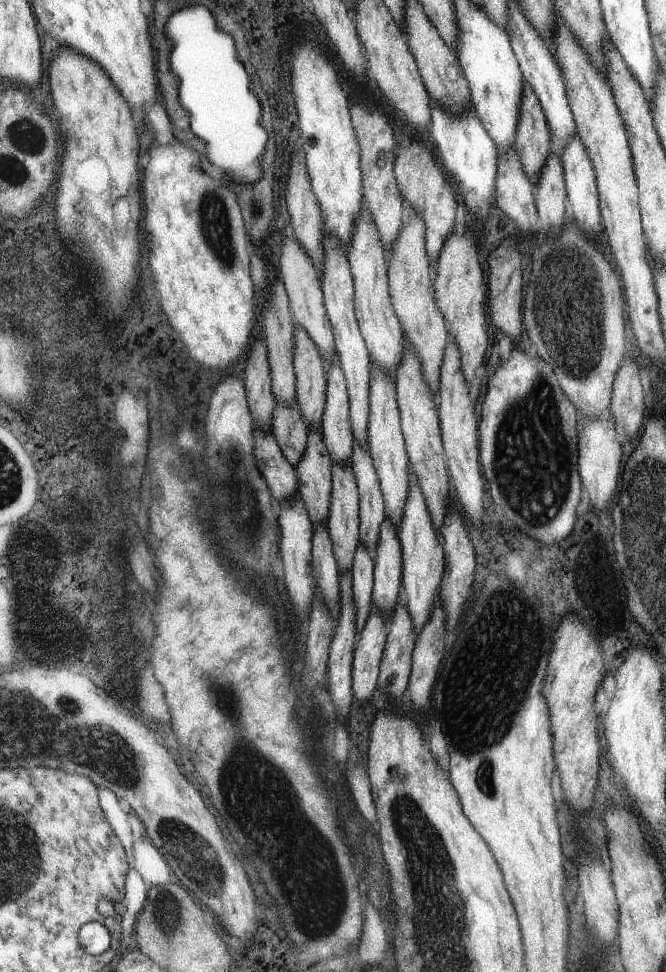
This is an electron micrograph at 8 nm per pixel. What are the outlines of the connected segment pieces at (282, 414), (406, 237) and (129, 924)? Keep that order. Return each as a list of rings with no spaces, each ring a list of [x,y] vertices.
[[[296,401],[292,405],[277,404],[271,434],[277,440],[286,461],[296,467],[304,457],[308,434]]]
[[[411,210],[408,224],[401,230],[401,236],[388,254],[389,288],[401,326],[404,328],[405,340],[410,342],[410,346],[417,348],[417,354],[424,367],[424,378],[428,380],[432,390],[438,391],[445,349],[448,348],[449,342],[443,311],[438,302],[434,304],[434,296],[430,292],[432,278],[428,262],[430,255],[425,244],[426,233],[425,219]]]
[[[132,864],[130,865],[130,874],[126,880],[126,898],[124,905],[126,912],[124,914],[125,933],[123,934],[122,948],[131,949],[132,934],[134,934],[134,924],[139,914],[144,908],[148,896],[149,886],[144,882],[142,875]]]

